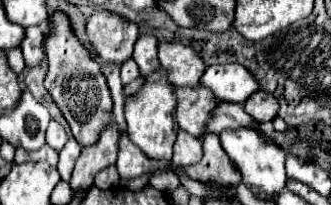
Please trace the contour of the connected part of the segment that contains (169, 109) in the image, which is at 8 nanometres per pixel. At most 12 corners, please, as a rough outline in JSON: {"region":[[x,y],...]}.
{"region":[[164,71],[126,97],[128,135],[156,161],[172,159],[176,97]]}

